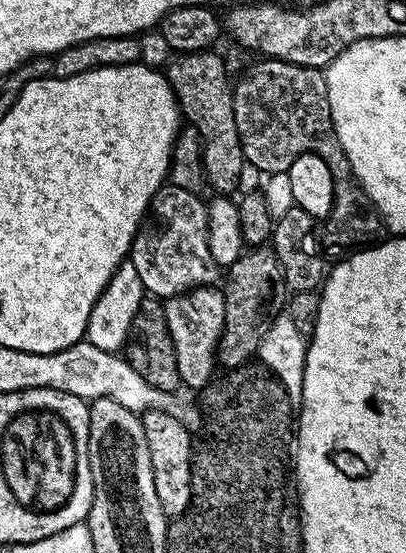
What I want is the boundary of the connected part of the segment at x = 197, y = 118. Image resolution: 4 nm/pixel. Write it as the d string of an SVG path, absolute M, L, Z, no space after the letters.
M180 52L172 55L165 68L167 81L175 91L182 119L197 130L203 140L203 174L219 194L231 194L239 187L244 162L237 134L237 118L233 114L233 80L227 77L227 64L215 53Z

